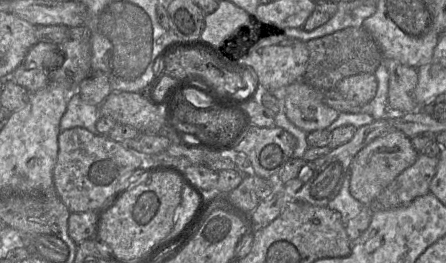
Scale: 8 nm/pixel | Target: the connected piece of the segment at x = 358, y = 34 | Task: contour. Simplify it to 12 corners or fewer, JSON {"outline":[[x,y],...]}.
{"outline":[[362,27],[309,40],[317,90],[373,73],[383,54]]}

